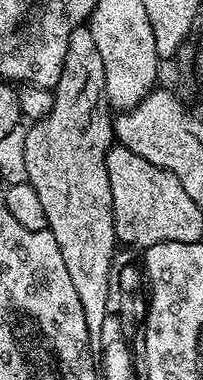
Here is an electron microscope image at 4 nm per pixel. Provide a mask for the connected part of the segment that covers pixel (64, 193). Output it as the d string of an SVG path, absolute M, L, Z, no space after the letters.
M88 26L76 28L71 33L59 83L52 92L52 109L43 119L34 122L25 132L25 169L46 215L47 226L59 249L67 275L78 292L87 322L90 354L101 351L101 332L105 317L109 313L107 299L110 297L110 267L117 252L117 232L114 230L114 203L111 196L110 177L107 175L106 155L112 149L113 115L106 99L106 75L99 47L91 36Z

